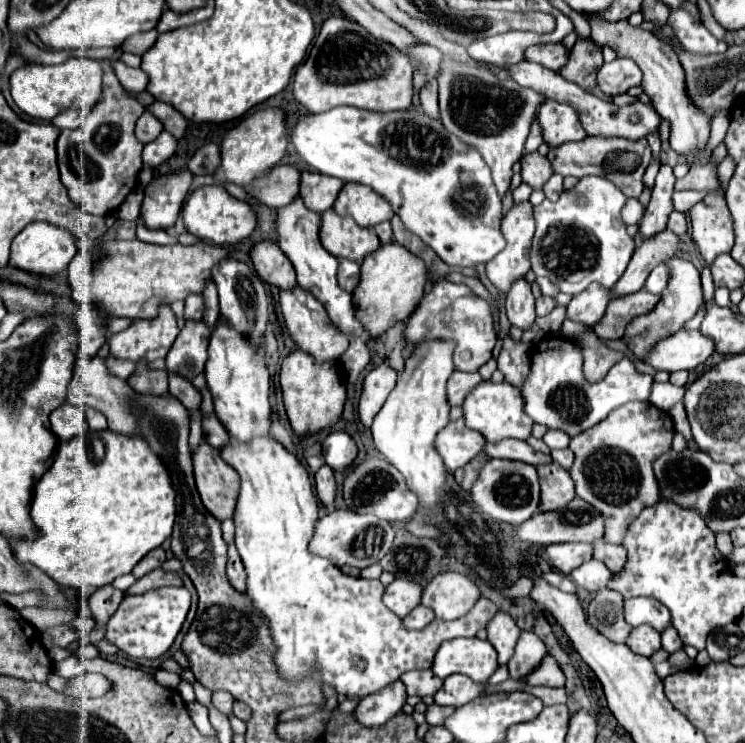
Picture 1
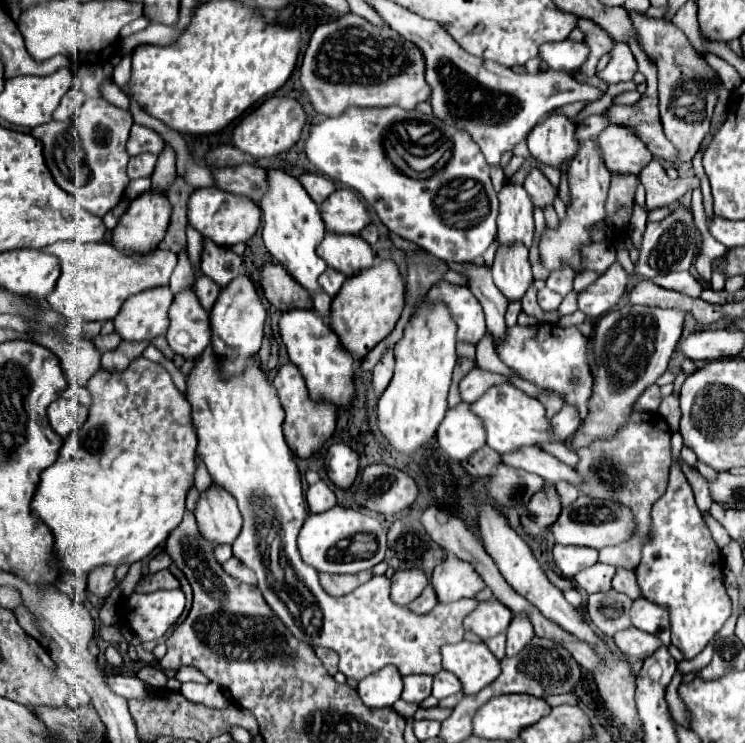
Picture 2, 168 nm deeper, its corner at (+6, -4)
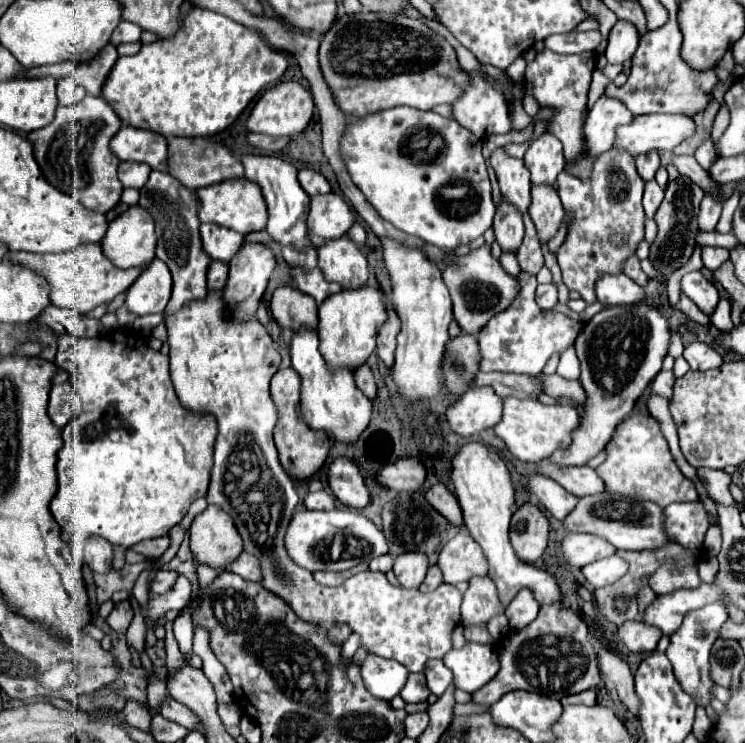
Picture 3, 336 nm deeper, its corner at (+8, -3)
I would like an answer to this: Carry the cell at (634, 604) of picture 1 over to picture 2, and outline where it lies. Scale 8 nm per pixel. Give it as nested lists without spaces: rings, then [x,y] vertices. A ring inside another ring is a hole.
[[[645,598],[633,600],[633,606],[629,610],[631,624],[643,632],[649,632],[657,636],[665,646],[669,644],[669,616],[667,608],[657,606]]]

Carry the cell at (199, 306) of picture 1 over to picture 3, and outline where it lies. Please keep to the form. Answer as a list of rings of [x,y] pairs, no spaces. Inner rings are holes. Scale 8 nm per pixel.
[[[211,261],[209,273],[207,273],[207,287],[209,289],[223,289],[227,281],[229,265],[221,265],[221,261]]]

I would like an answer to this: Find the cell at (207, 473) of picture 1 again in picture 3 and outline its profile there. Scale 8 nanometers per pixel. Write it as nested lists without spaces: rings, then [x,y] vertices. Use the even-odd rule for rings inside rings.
[[[209,505],[197,515],[189,533],[191,553],[197,565],[227,569],[243,553],[243,541],[233,519],[217,505]]]

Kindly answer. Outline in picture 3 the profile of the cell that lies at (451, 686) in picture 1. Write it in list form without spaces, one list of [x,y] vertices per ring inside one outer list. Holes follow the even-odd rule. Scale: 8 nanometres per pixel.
[[[429,661],[429,665],[423,671],[425,679],[427,679],[427,687],[431,689],[431,693],[435,693],[437,697],[451,685],[453,681],[453,673],[443,665],[443,661]]]

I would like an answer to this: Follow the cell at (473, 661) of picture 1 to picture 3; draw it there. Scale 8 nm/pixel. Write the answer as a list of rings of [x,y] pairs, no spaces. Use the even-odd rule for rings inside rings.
[[[467,643],[463,649],[453,649],[443,661],[455,675],[455,687],[467,693],[475,693],[487,685],[499,671],[495,649],[481,643]]]

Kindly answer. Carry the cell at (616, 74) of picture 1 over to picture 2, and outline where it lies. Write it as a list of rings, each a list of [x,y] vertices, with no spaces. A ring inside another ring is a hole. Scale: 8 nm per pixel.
[[[615,44],[611,50],[611,62],[607,64],[607,68],[603,72],[599,72],[599,78],[611,86],[611,84],[619,84],[619,82],[627,82],[633,80],[637,72],[637,60],[631,54],[627,44]]]

